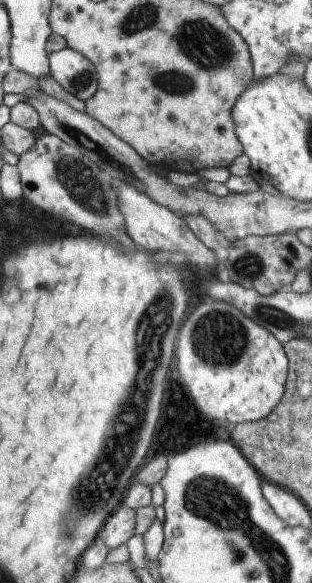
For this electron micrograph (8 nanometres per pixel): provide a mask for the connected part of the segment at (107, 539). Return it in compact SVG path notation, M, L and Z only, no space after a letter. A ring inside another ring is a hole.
M123 503L105 522L97 540L102 541L109 549L115 549L115 547L127 543L133 535L137 534L137 524L138 510Z

